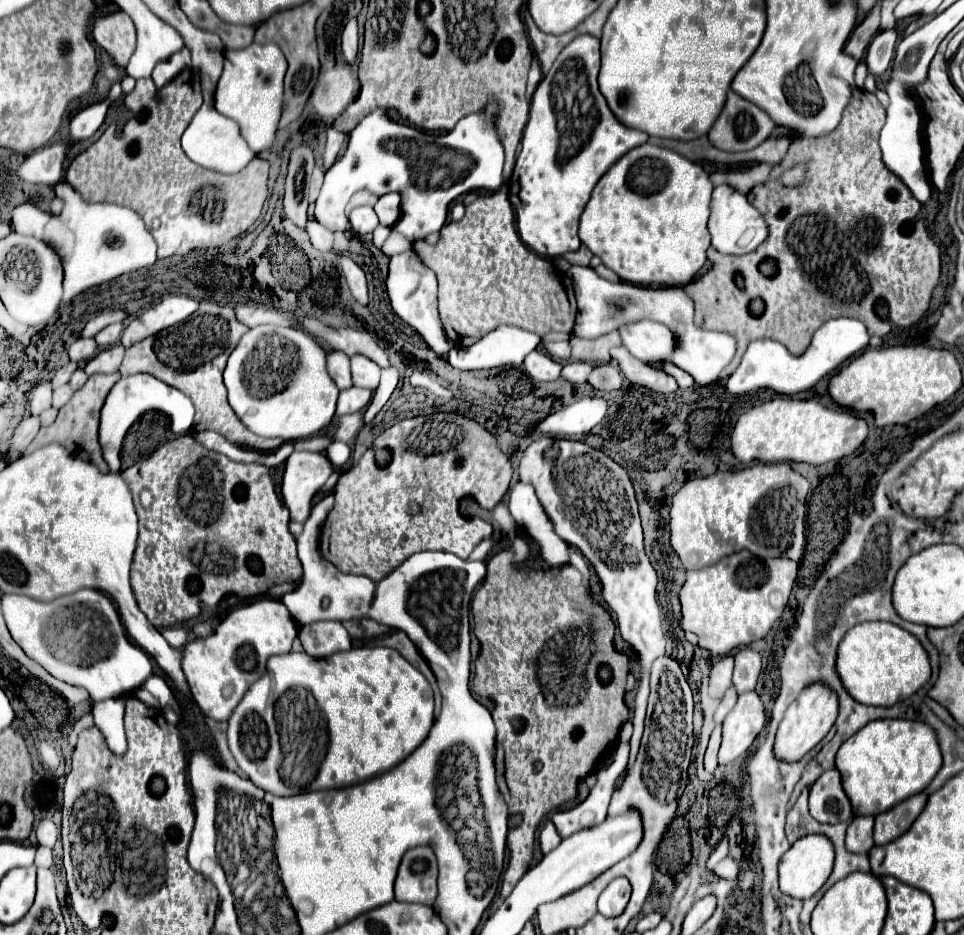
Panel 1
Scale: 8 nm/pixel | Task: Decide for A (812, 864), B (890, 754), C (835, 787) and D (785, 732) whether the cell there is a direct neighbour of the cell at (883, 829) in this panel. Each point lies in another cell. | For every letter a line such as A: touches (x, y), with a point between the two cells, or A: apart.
A: apart
B: touches (897, 804)
C: apart
D: apart

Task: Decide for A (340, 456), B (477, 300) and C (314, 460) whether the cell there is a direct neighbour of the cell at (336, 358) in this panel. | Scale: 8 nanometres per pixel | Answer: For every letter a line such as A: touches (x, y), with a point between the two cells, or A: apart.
A: apart
B: apart
C: apart

